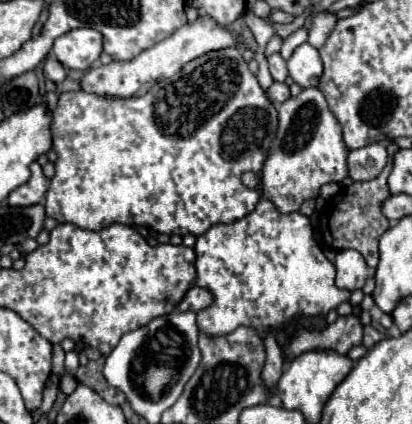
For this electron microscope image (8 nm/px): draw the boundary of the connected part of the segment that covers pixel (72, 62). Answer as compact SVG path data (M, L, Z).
M73 29L57 37L53 43L53 55L69 69L87 71L97 63L103 51L103 35L97 29Z

